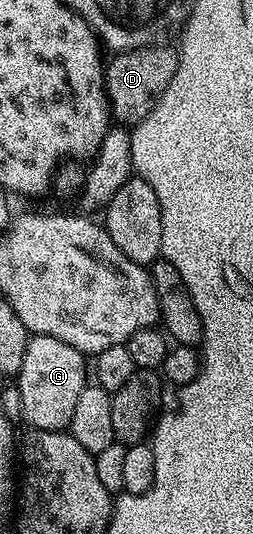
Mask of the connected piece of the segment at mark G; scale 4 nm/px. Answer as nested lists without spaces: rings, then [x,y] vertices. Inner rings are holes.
[[[52,335],[31,336],[27,342],[25,362],[17,376],[21,404],[24,405],[23,418],[28,428],[67,431],[73,421],[73,409],[88,385],[89,363],[83,352]]]

